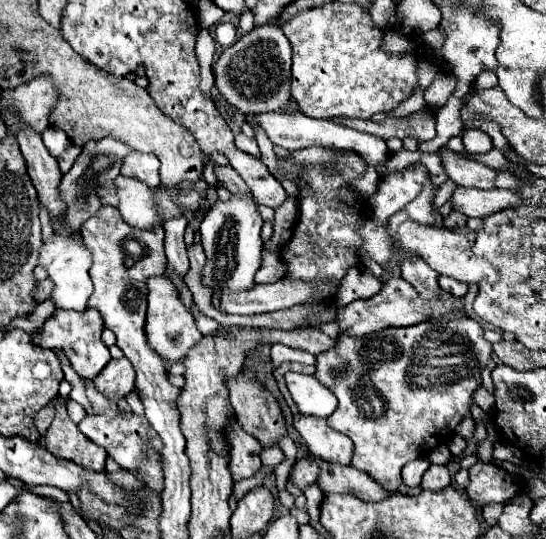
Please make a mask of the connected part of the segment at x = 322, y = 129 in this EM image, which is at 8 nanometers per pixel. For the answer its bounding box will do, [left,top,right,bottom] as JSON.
[254,112,390,198]

